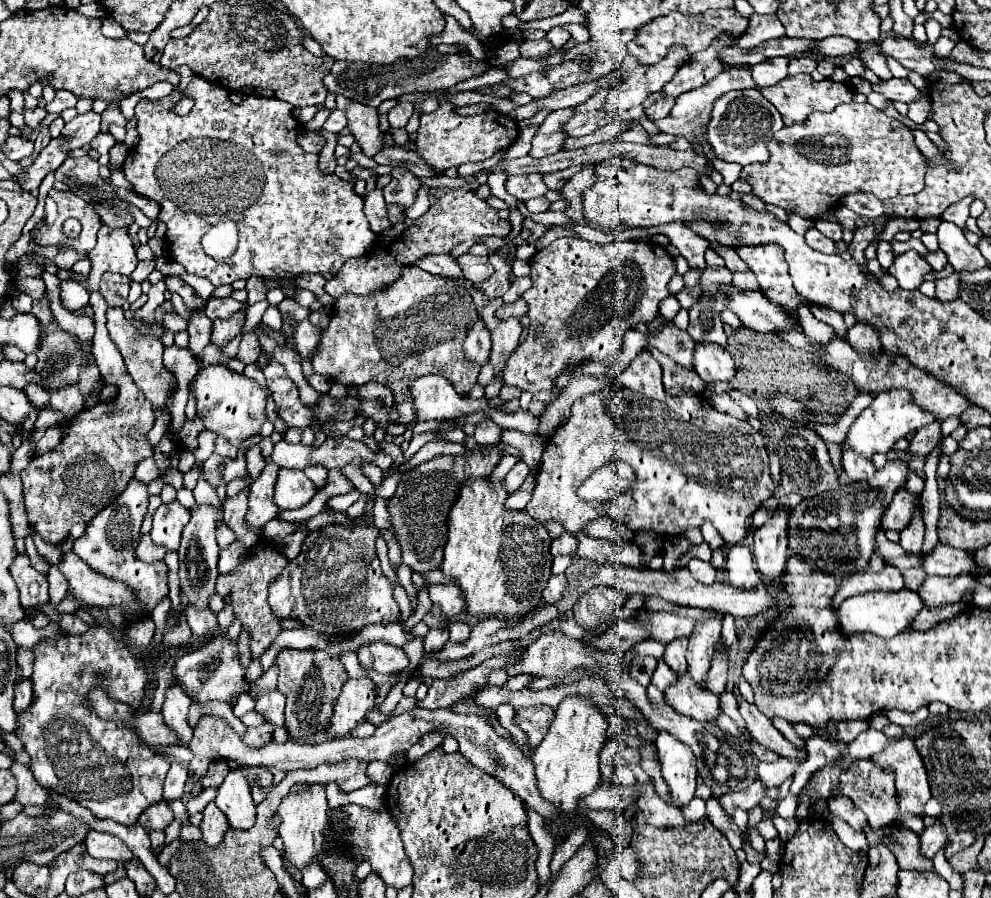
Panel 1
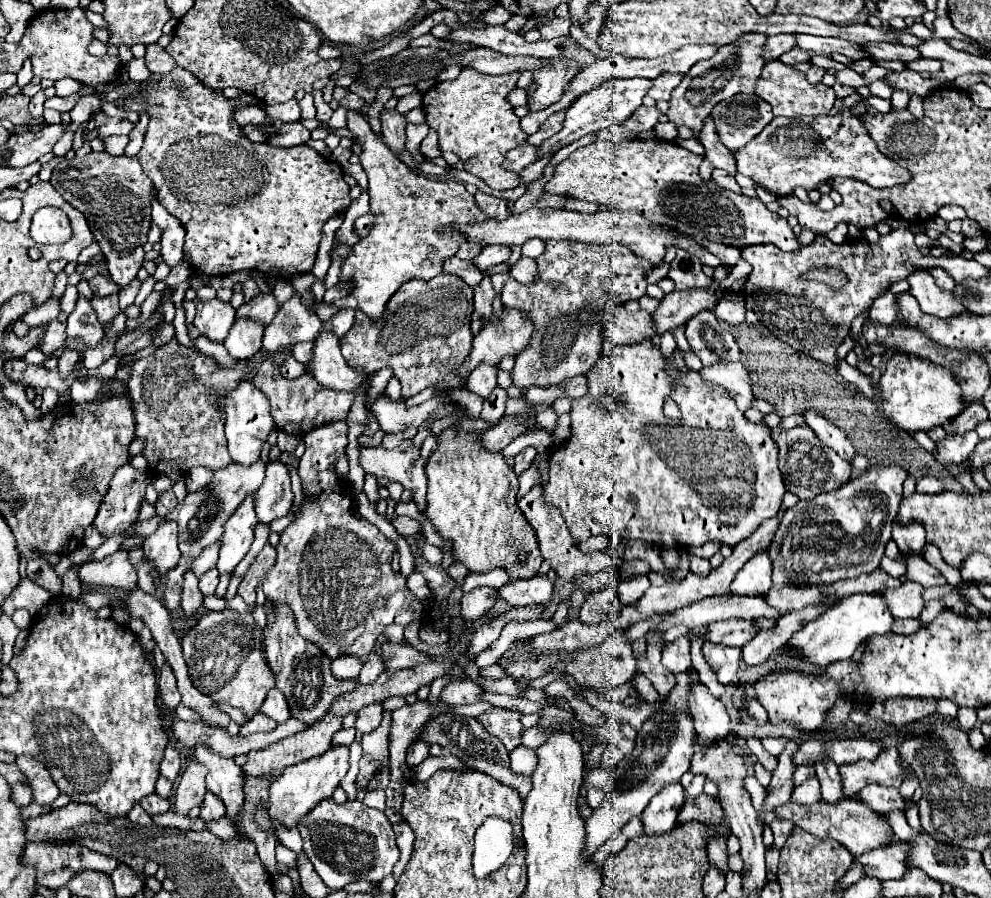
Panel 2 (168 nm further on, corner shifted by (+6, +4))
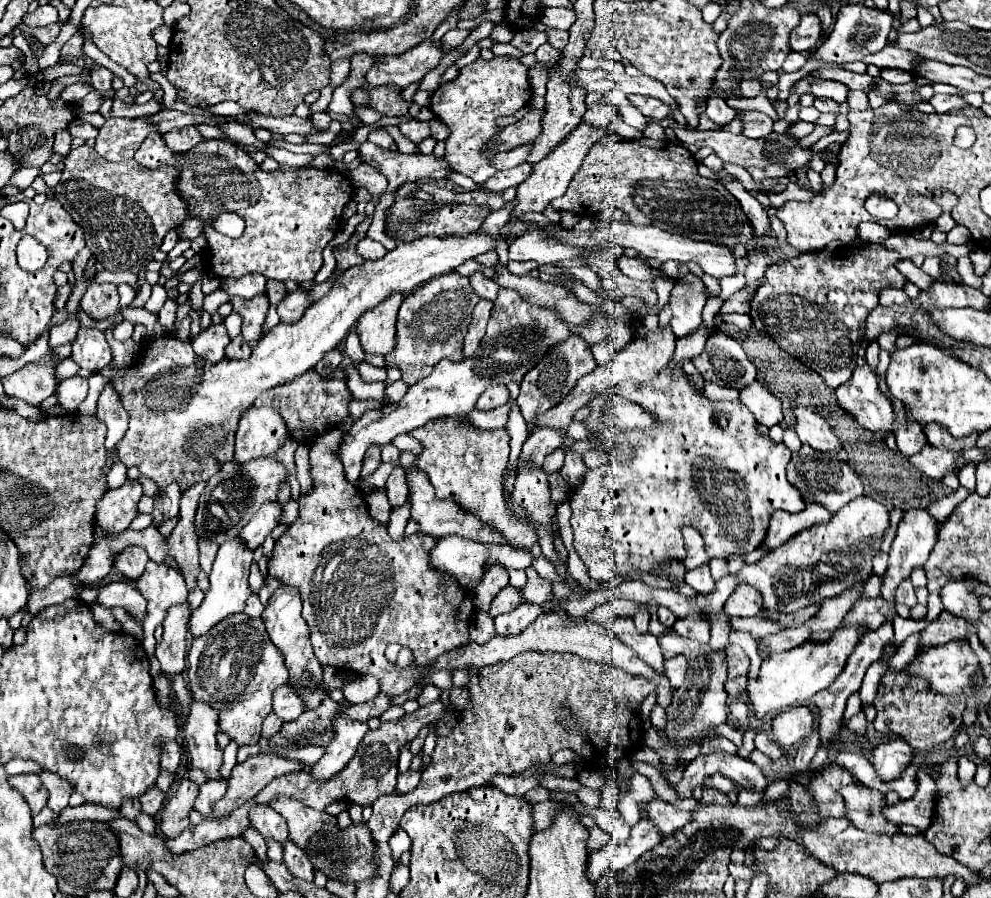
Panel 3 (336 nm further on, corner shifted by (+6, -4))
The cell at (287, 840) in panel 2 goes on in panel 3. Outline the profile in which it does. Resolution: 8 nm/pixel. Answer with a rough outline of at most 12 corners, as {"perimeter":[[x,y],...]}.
{"perimeter":[[253,807],[249,823],[265,839],[289,837],[285,819],[271,807]]}

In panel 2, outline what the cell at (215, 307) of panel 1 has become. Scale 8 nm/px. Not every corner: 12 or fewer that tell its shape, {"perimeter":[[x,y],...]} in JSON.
{"perimeter":[[219,299],[199,301],[195,327],[223,341],[235,309]]}

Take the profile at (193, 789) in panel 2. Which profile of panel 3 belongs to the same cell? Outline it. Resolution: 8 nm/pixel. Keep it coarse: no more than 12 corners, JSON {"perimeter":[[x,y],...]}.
{"perimeter":[[185,779],[167,801],[159,829],[175,839],[189,825],[199,787]]}

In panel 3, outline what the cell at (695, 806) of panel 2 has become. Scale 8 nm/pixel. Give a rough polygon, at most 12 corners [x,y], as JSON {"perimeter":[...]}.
{"perimeter":[[657,797],[649,803],[649,819],[667,837],[691,819],[691,813]]}

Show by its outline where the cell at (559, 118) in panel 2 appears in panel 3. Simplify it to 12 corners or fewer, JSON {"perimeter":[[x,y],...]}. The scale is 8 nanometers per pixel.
{"perimeter":[[529,145],[497,153],[493,167],[509,169],[525,161]]}

